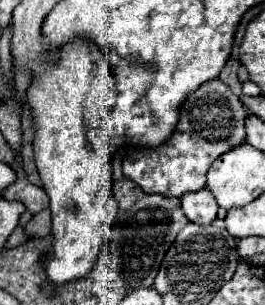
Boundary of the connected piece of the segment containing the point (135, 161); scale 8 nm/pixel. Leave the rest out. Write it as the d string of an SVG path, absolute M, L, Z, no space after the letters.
M220 79L200 85L198 91L194 91L180 107L178 127L164 145L152 151L130 149L126 153L122 161L124 177L140 185L146 193L160 193L166 197L182 197L190 191L202 189L206 185L206 171L212 161L246 139L246 115L248 109Z

